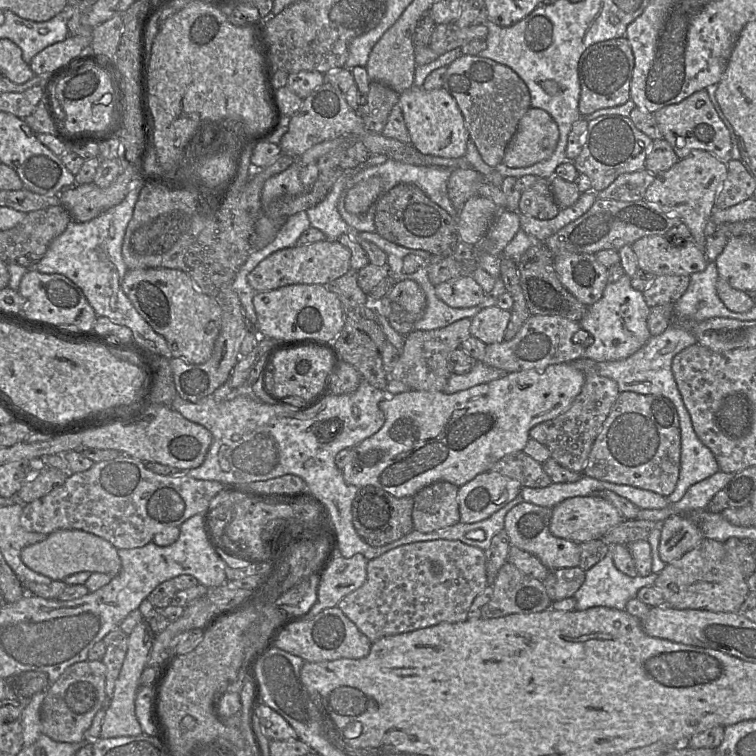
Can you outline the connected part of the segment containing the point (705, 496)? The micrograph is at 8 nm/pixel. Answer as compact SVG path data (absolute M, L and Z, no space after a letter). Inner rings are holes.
M718 471L711 477L692 485L678 502L672 504L677 514L705 510L714 497L731 479L733 474Z

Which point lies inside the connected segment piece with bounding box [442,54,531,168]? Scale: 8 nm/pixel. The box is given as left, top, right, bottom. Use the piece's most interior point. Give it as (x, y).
(492, 98)

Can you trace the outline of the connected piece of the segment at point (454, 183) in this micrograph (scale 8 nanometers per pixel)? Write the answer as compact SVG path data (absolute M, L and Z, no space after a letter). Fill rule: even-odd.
M455 168L448 180L448 196L453 207L460 212L466 201L479 195L479 187L489 181L472 168Z

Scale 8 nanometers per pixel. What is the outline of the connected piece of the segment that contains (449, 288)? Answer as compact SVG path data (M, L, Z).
M463 276L435 287L437 297L452 308L471 308L484 301L486 293L472 278Z

